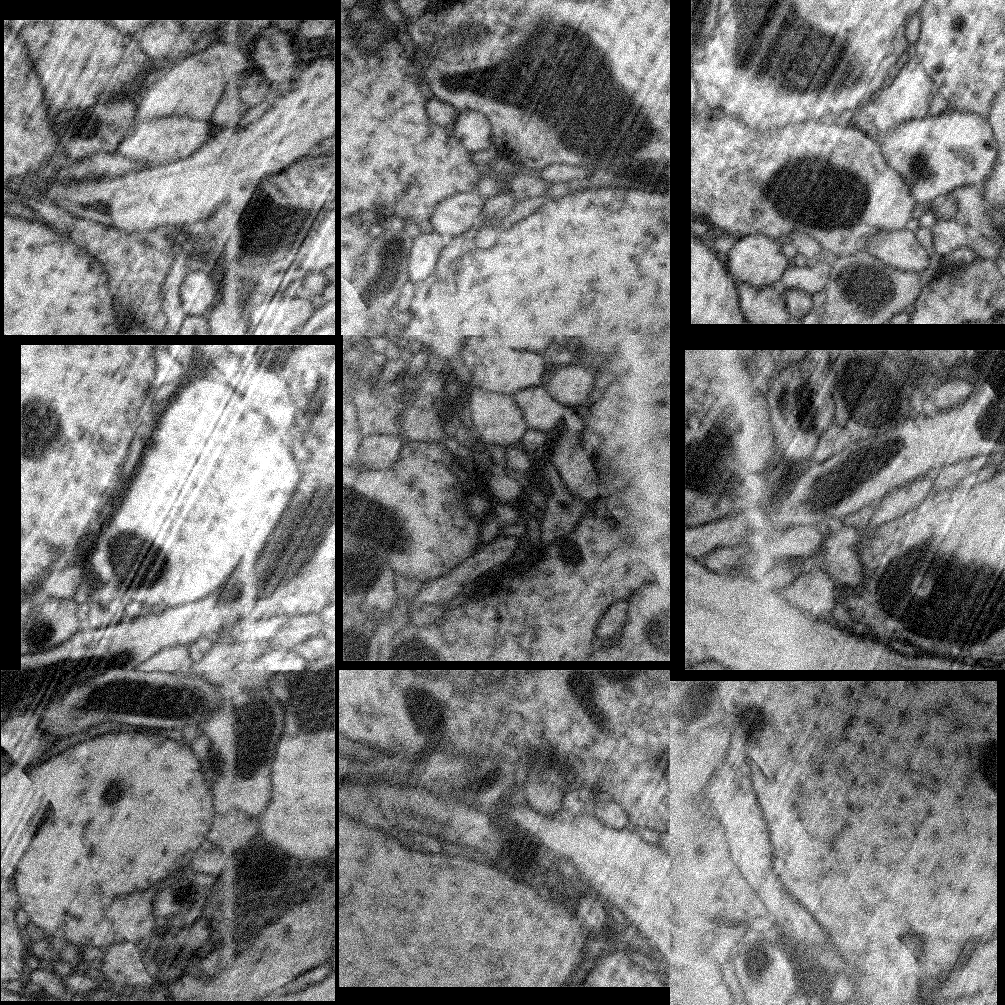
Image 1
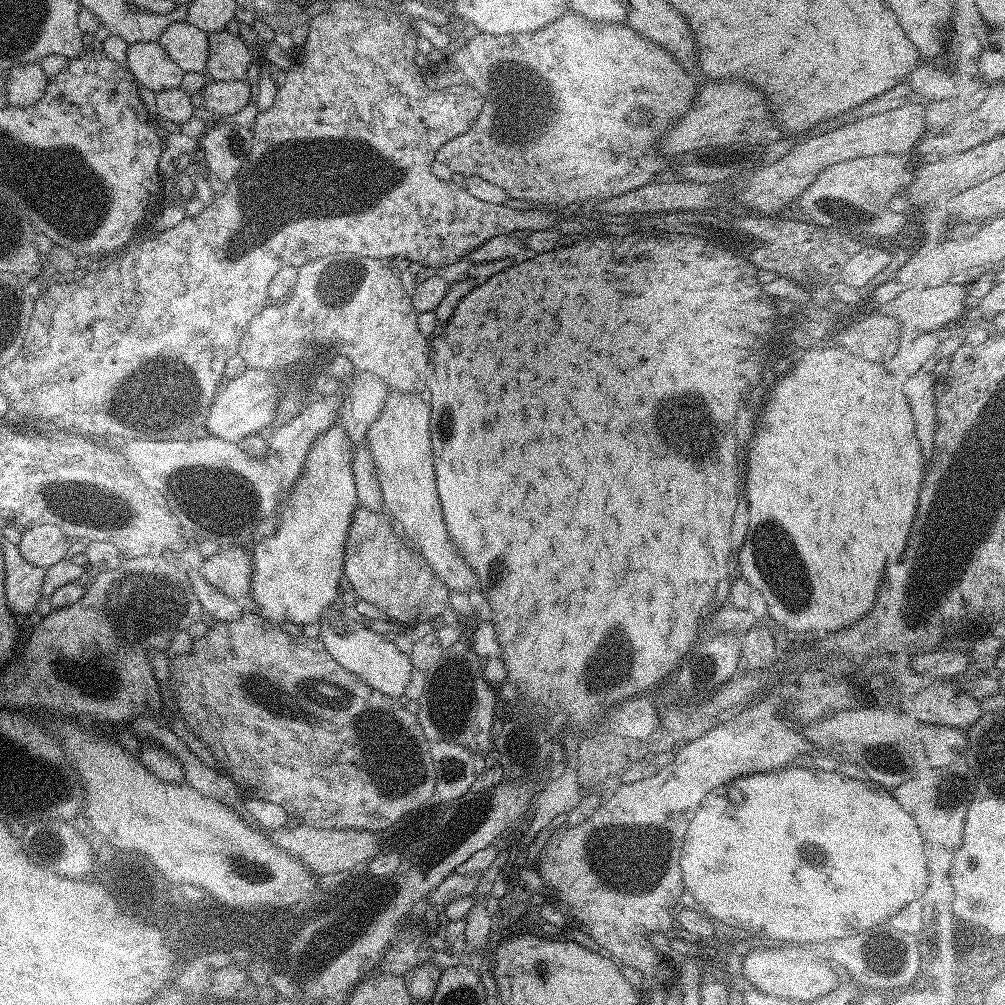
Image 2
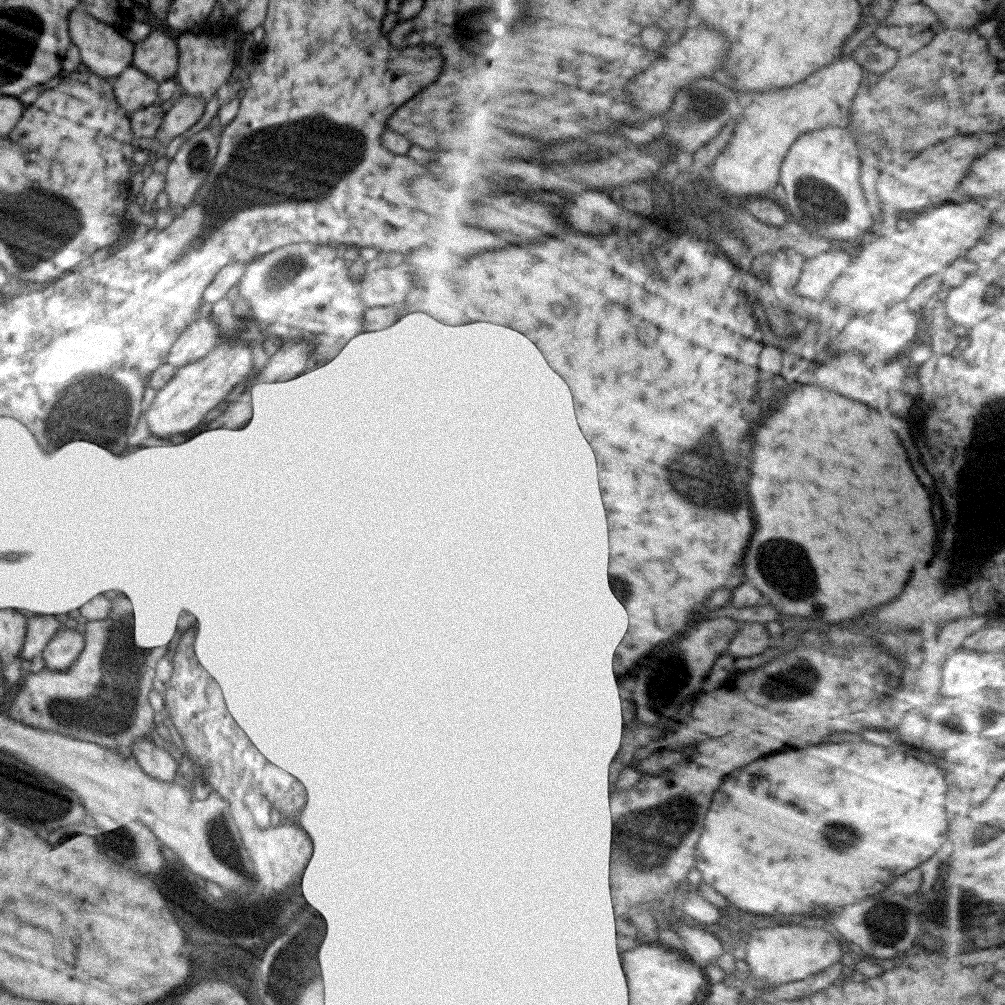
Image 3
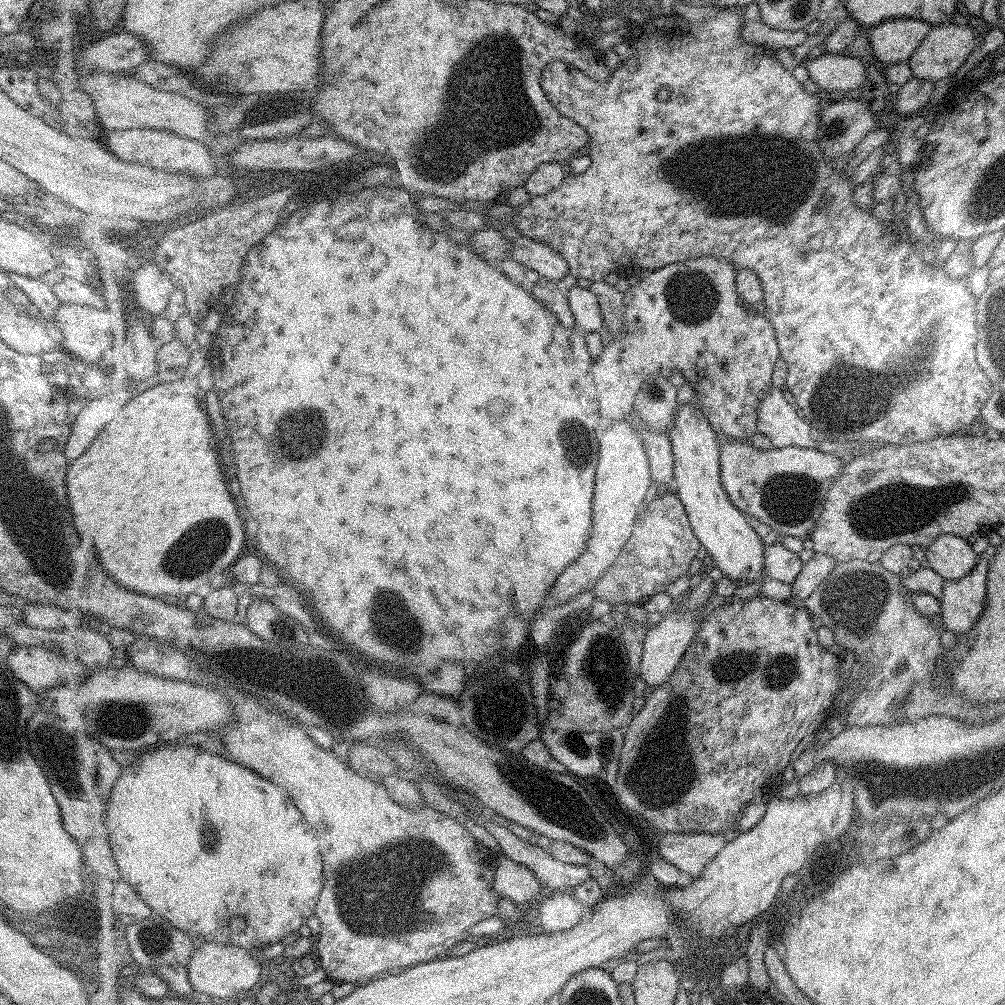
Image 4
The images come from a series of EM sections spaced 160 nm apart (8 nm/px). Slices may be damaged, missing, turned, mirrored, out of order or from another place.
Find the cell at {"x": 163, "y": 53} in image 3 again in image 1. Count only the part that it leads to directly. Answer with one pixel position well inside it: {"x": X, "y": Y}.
{"x": 545, "y": 407}

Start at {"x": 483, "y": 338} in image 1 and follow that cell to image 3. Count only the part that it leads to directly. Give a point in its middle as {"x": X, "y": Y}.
{"x": 194, "y": 4}

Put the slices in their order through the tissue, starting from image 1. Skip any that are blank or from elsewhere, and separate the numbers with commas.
1, 4, 2, 3

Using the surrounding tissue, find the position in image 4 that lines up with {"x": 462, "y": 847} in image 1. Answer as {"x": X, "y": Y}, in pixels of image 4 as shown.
{"x": 870, "y": 850}

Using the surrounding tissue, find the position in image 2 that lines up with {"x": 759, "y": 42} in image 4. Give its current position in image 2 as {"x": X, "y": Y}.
{"x": 305, "y": 56}

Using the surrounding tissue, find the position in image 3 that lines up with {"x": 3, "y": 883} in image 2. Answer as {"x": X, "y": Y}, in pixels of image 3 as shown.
{"x": 68, "y": 865}

